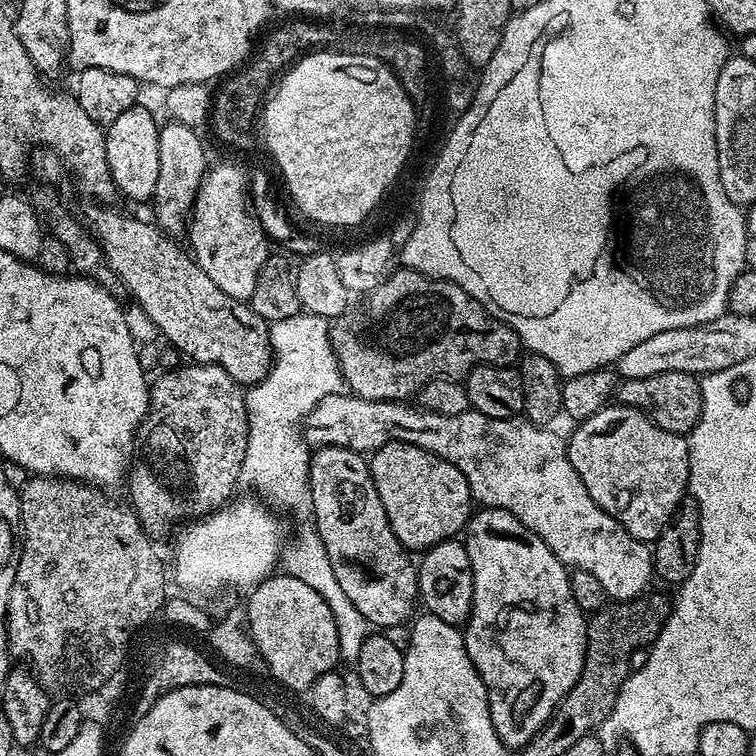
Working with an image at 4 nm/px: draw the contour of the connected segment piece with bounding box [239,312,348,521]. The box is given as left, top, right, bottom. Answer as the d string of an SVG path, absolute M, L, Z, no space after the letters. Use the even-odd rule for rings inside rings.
M305 312L273 321L269 325L269 340L273 356L272 368L266 378L251 385L245 393L248 434L246 457L242 460L242 470L239 471L239 485L248 487L245 489L249 491L257 492L257 495L269 505L275 506L276 504L282 508L288 508L296 519L306 521L313 517L311 491L309 490L312 450L303 440L300 425L322 398L343 395L348 388L339 372L339 364L336 361L326 324L328 322L325 317Z

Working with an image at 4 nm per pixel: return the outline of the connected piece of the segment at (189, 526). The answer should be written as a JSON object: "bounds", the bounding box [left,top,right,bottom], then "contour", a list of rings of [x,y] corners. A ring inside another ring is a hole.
{"bounds":[174,495,281,594],"contour":[[[244,495],[241,500],[233,499],[227,506],[185,523],[179,529],[180,536],[175,537],[174,544],[180,547],[180,580],[184,580],[184,584],[192,584],[192,594],[216,592],[227,584],[237,584],[248,590],[273,575],[281,559],[280,526],[275,516],[268,512],[270,508],[267,503],[261,502],[255,495]]]}

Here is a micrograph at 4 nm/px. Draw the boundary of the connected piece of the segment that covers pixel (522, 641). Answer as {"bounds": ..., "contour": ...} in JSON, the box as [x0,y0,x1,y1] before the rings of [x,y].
{"bounds":[463,507,588,750],"contour":[[[481,507],[468,521],[466,532],[467,536],[469,535],[468,540],[466,539],[466,547],[472,563],[474,598],[472,599],[472,613],[469,614],[466,627],[463,629],[464,649],[468,651],[468,656],[472,660],[473,666],[476,667],[476,673],[480,675],[488,691],[490,718],[494,722],[494,730],[498,734],[498,738],[504,743],[505,749],[519,750],[524,748],[526,742],[530,742],[530,738],[534,738],[534,734],[538,734],[540,729],[548,723],[552,712],[560,704],[560,699],[572,689],[574,682],[580,676],[588,641],[586,613],[580,609],[572,593],[569,569],[552,553],[550,546],[546,546],[546,542],[542,542],[542,538],[538,538],[538,534],[534,534],[525,524],[520,523],[517,516],[501,508]]]}

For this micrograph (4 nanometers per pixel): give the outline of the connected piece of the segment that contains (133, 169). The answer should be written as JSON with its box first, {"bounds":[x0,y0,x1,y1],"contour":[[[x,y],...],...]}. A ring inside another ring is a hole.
{"bounds":[104,106,160,201],"contour":[[[137,106],[114,118],[114,122],[107,125],[104,133],[104,145],[106,146],[106,162],[110,166],[110,174],[113,182],[116,183],[116,191],[122,197],[129,196],[132,200],[151,201],[156,194],[158,186],[158,138],[160,128],[156,120],[147,112],[143,106]]]}

